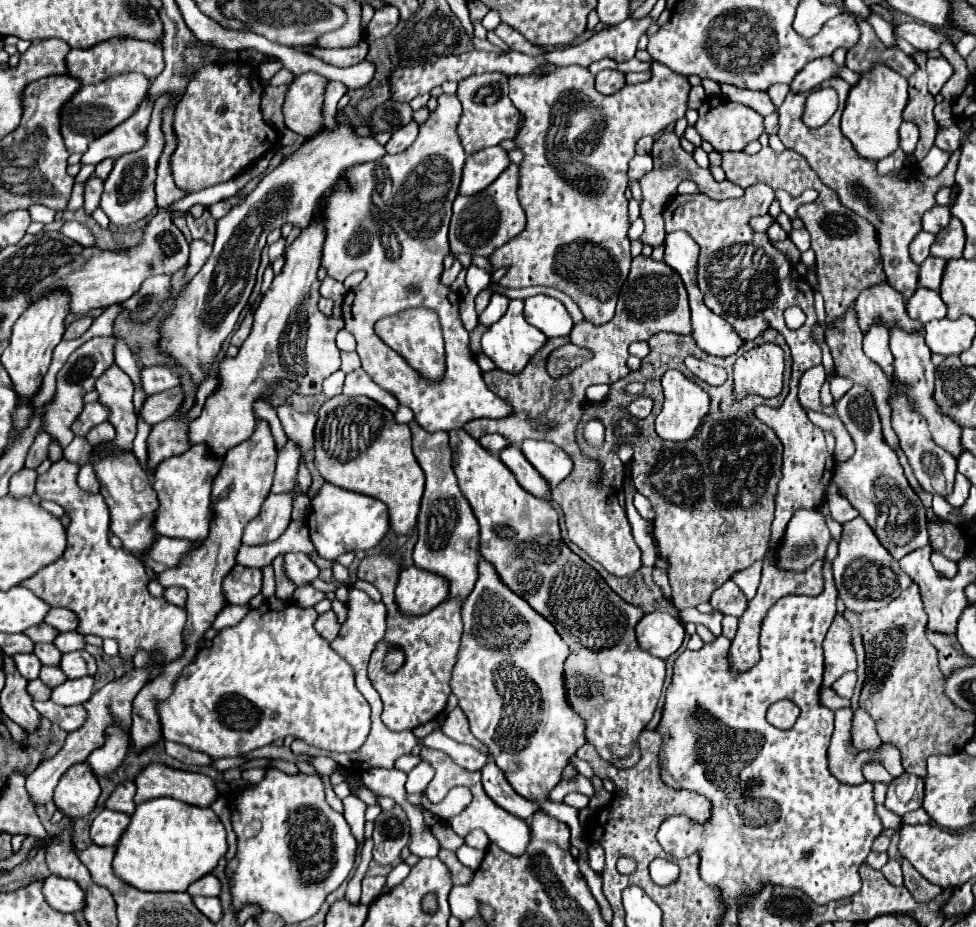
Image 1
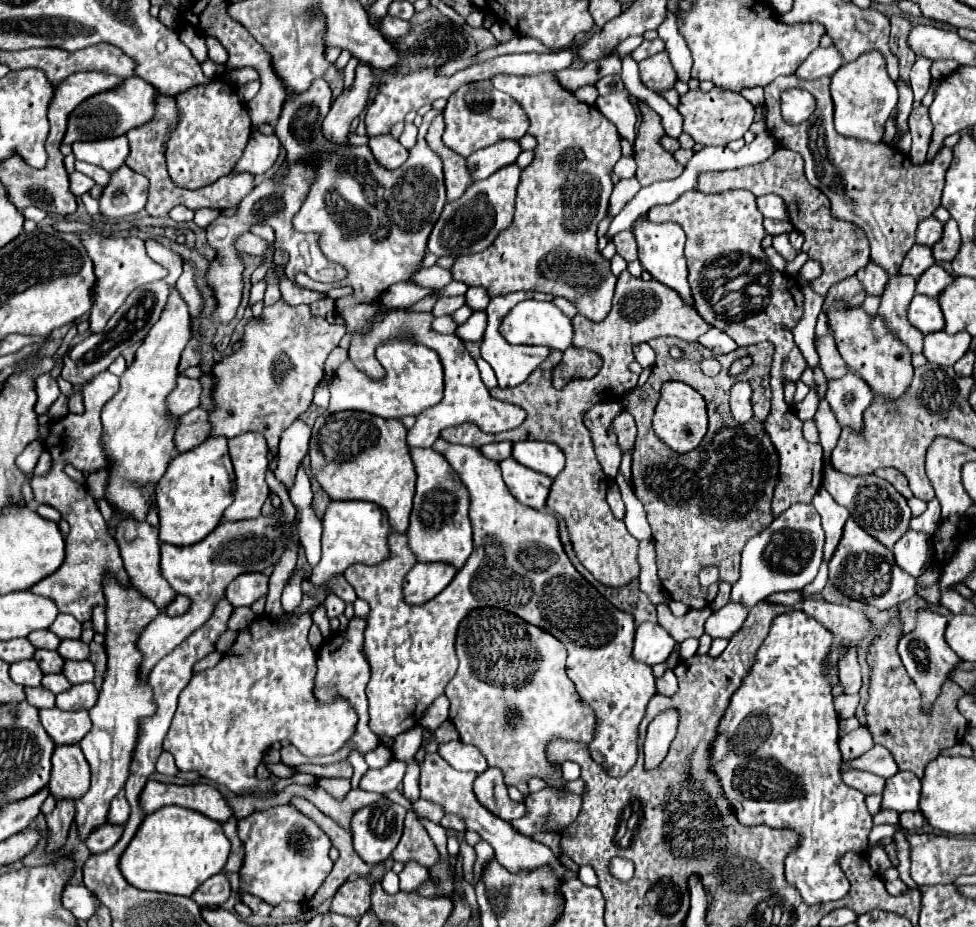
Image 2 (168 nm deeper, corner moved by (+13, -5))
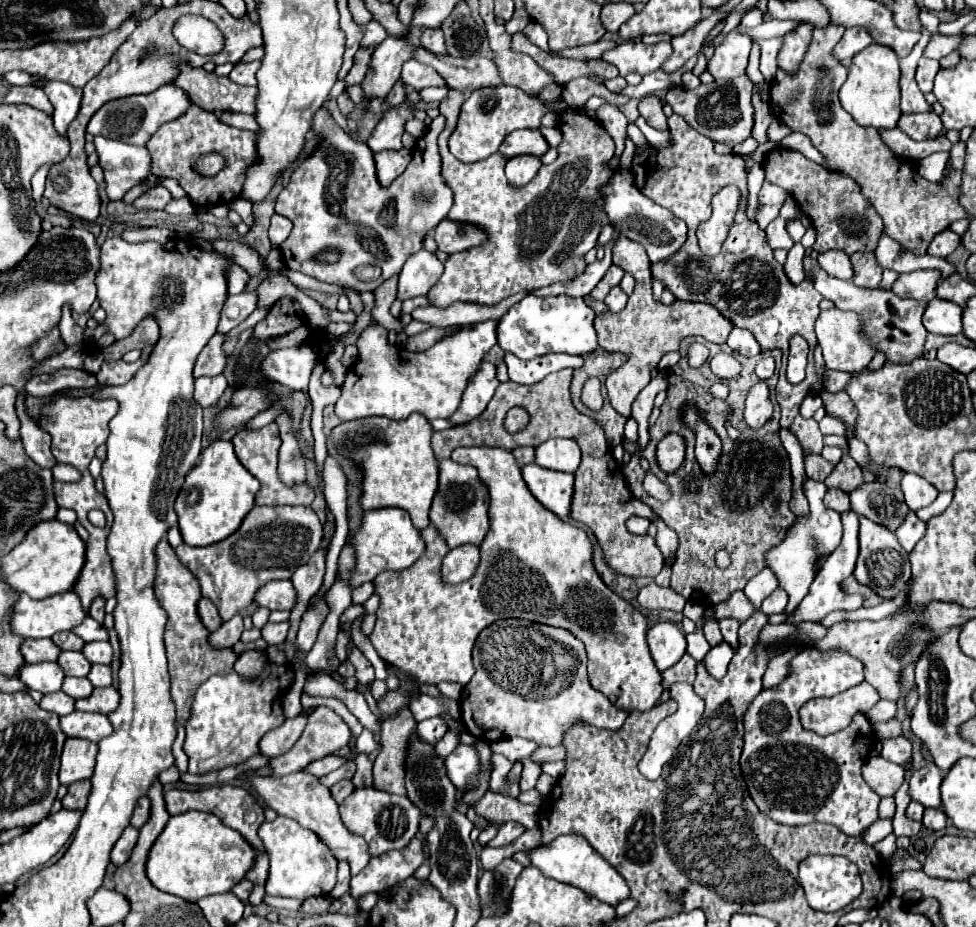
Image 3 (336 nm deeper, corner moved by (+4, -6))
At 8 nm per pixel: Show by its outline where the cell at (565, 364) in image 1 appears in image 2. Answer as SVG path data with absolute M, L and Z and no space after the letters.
M567 348L563 352L563 360L559 366L553 370L553 386L563 388L567 386L573 378L593 378L603 360L599 354L583 348Z

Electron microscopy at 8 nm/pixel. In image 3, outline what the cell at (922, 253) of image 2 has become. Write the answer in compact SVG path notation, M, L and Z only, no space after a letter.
M918 269L912 273L902 273L892 285L892 293L902 299L932 299L936 283L942 273L938 269Z

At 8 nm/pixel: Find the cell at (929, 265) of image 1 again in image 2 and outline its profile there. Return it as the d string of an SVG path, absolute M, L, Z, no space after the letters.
M933 264L919 280L917 280L917 292L925 296L937 298L949 284L953 284L953 276L945 272L941 266Z

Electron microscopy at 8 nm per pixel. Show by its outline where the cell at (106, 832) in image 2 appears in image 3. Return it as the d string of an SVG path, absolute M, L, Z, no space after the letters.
M128 825L128 827L122 831L120 839L114 843L114 847L112 847L112 851L110 851L110 861L112 861L114 865L122 865L122 863L130 857L132 849L134 849L134 845L136 845L136 837L138 837L138 829L132 827L132 825Z

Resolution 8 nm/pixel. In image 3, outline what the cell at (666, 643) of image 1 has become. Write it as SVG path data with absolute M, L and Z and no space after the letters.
M660 621L648 629L648 647L658 671L666 671L686 653L686 635L674 623Z

